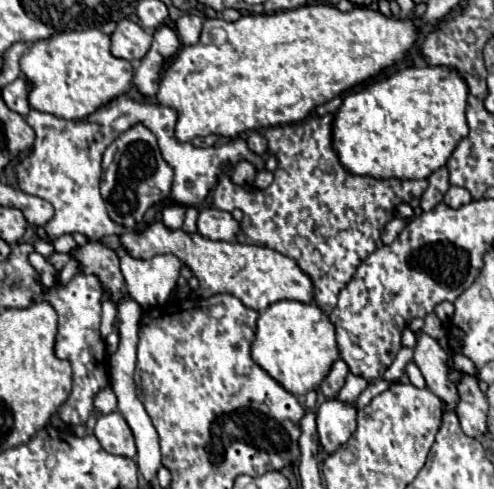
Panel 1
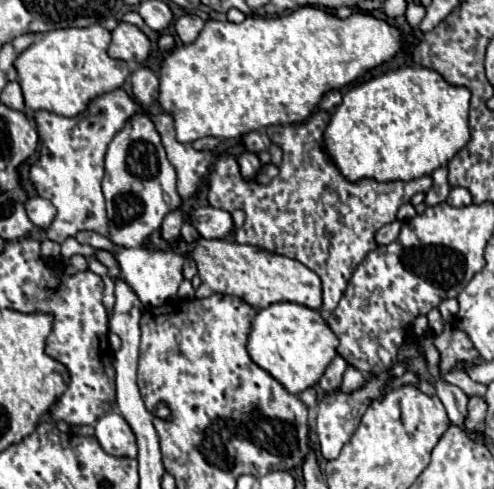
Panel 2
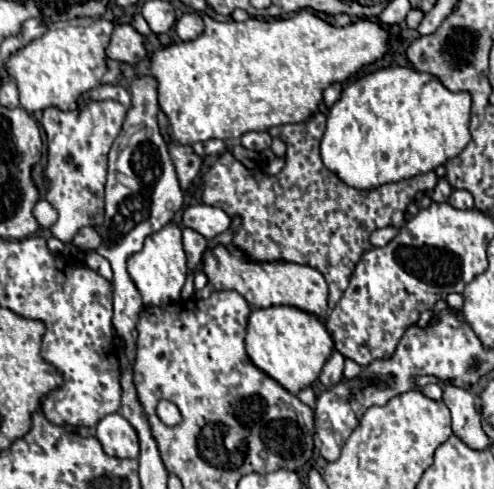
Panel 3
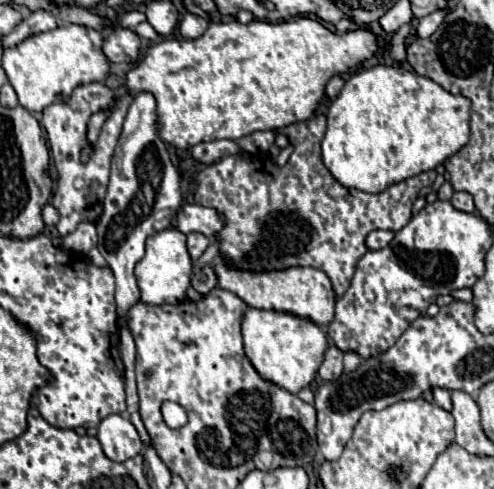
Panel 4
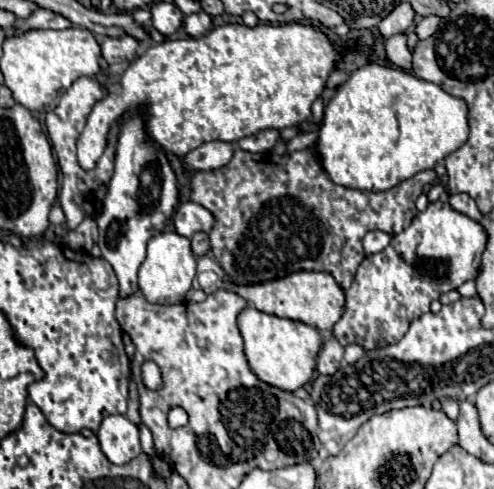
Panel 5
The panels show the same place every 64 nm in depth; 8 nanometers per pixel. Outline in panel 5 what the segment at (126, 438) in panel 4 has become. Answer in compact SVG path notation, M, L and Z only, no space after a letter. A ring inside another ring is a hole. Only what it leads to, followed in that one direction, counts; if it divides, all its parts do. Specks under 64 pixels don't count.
M120 414L106 416L102 420L98 430L98 440L102 452L114 464L128 464L142 452L138 426Z

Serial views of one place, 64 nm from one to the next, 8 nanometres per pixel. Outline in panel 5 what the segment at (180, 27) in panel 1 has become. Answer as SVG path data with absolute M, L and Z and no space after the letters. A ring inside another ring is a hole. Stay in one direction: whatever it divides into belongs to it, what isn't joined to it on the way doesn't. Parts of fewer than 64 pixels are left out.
M200 10L196 14L190 14L190 16L184 18L184 28L190 36L200 38L200 36L204 36L204 32L210 32L212 16L208 16L204 10Z

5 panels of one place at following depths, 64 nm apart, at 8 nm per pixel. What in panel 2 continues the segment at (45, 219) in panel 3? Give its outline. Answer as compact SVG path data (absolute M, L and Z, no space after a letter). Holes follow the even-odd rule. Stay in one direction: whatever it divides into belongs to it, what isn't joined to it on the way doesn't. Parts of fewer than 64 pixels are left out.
M32 196L26 202L26 210L30 220L38 226L38 228L48 228L48 224L52 224L52 220L56 218L56 210L52 208L52 204L40 196Z

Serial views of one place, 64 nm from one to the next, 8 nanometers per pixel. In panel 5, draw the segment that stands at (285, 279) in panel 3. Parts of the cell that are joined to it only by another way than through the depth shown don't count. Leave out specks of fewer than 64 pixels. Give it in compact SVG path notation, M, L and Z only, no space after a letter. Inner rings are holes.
M296 272L286 278L258 284L258 286L232 284L232 290L266 314L298 320L298 322L304 322L308 326L314 326L318 330L328 330L328 332L334 328L336 320L340 320L340 316L344 314L344 304L346 304L344 290L336 284L334 276L328 272Z

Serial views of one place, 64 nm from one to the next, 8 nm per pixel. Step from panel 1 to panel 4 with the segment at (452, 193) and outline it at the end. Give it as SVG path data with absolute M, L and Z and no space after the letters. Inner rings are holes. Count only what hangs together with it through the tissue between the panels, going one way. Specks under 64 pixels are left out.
M454 192L450 204L456 208L456 210L462 210L462 212L468 212L468 214L476 214L476 206L474 206L474 200L468 192Z

